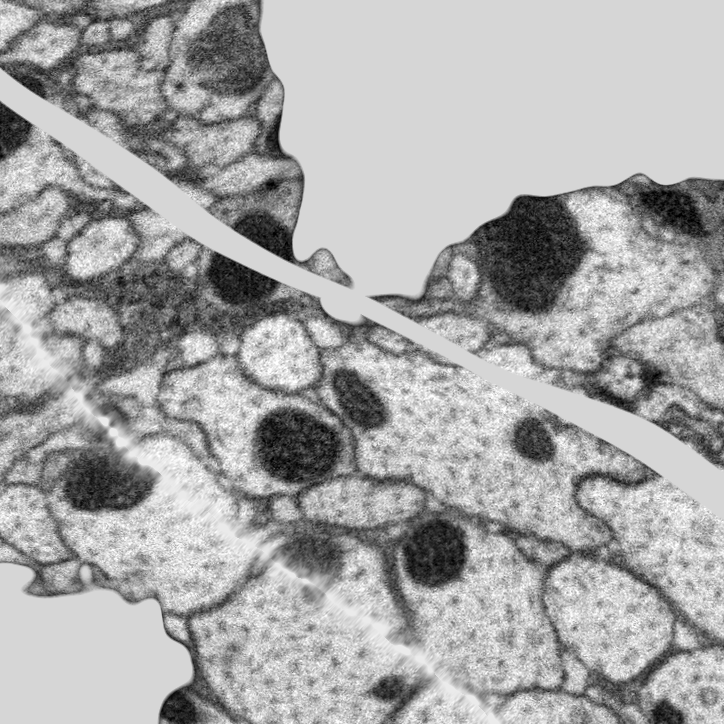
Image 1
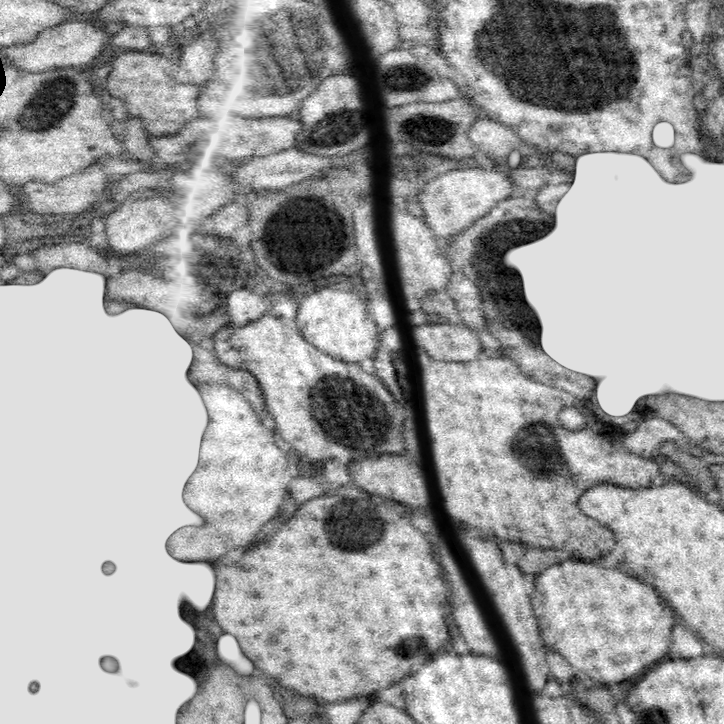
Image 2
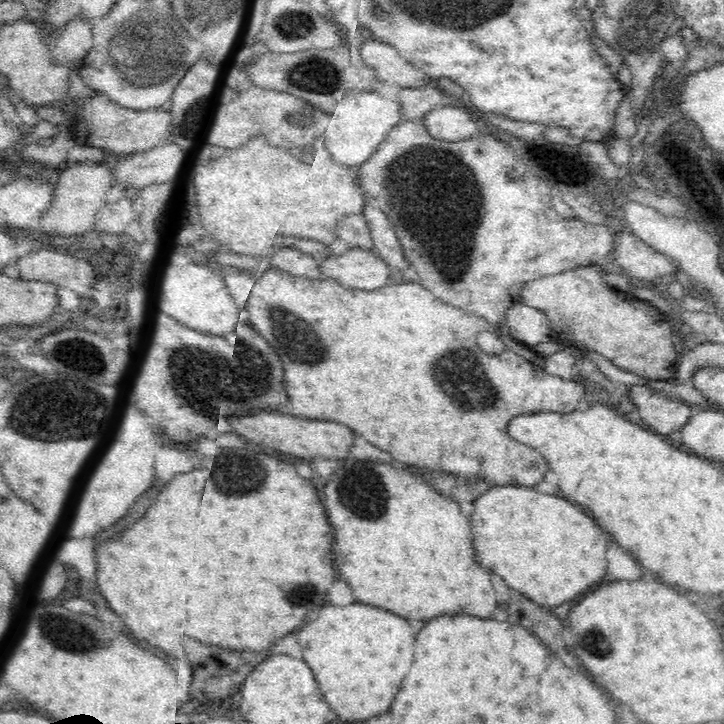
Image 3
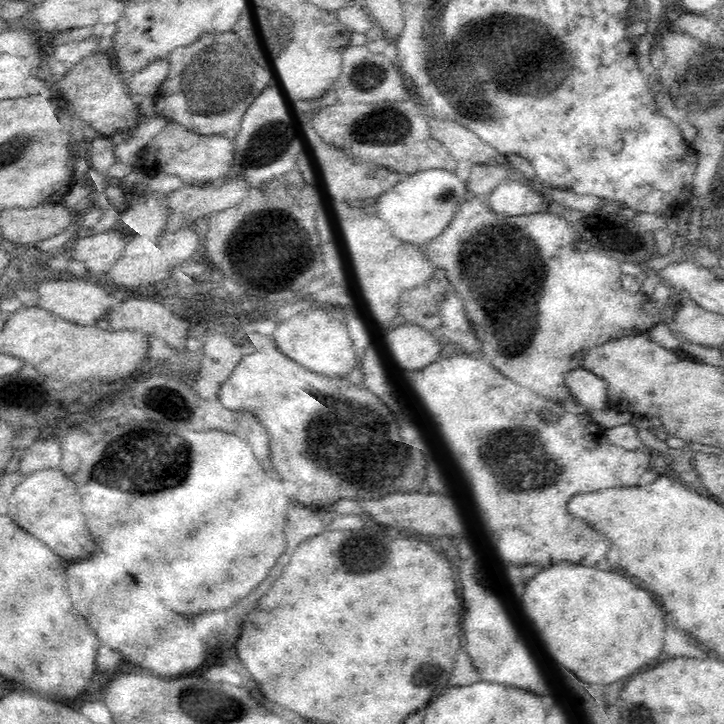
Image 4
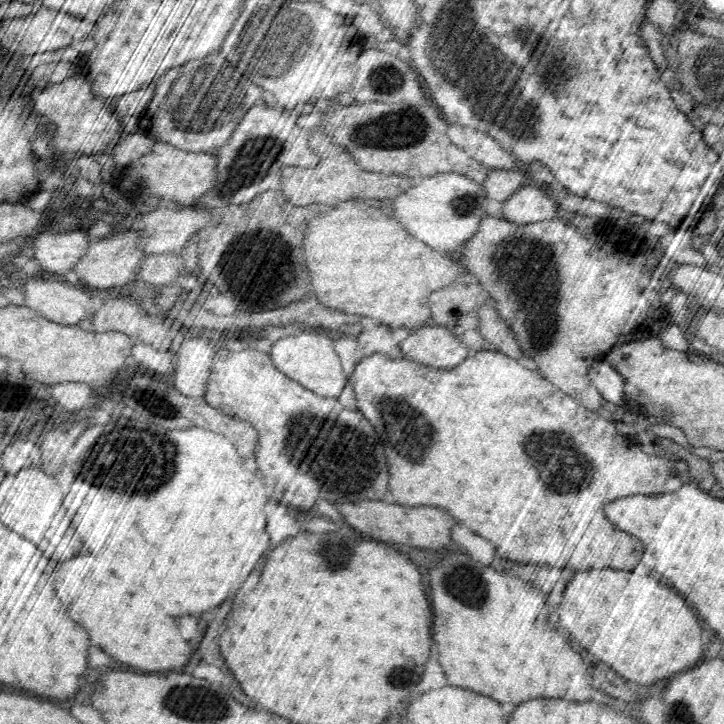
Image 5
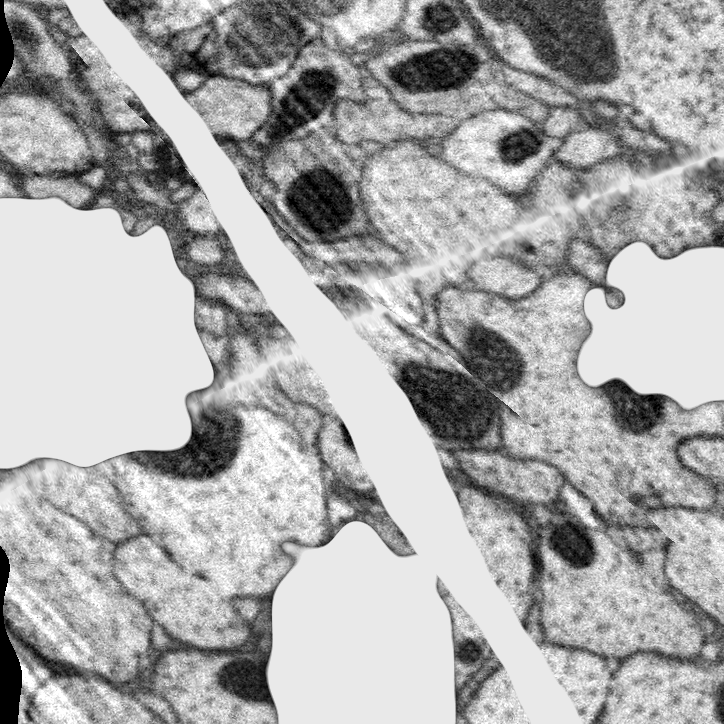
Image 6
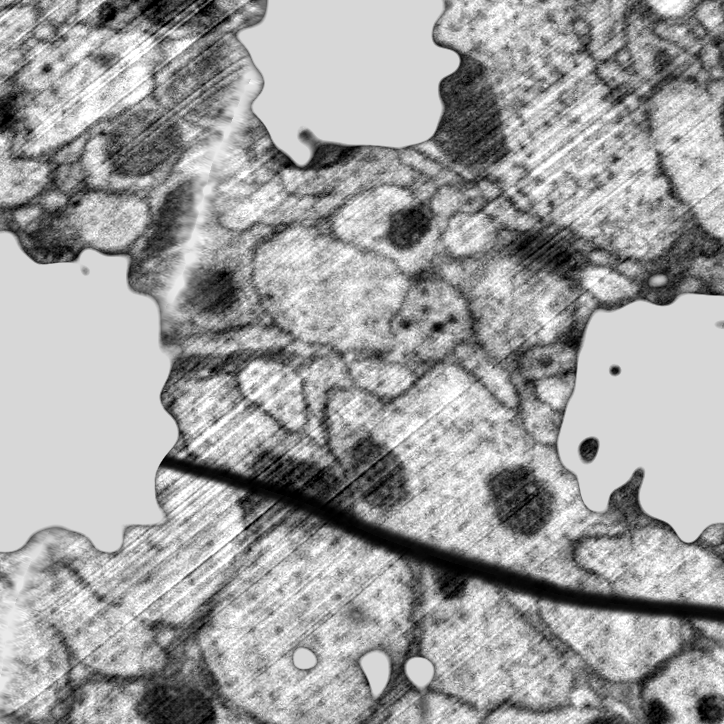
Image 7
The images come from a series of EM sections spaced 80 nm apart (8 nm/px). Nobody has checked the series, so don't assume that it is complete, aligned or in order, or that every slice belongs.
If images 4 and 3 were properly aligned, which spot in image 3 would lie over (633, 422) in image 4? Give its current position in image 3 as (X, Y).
(569, 354)

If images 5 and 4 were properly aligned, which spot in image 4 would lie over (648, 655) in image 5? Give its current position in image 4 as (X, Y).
(609, 659)

